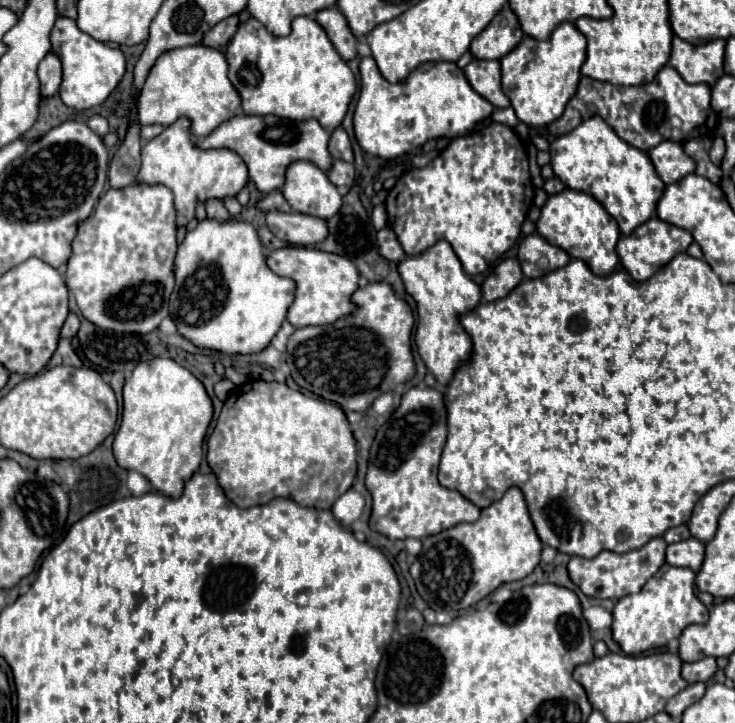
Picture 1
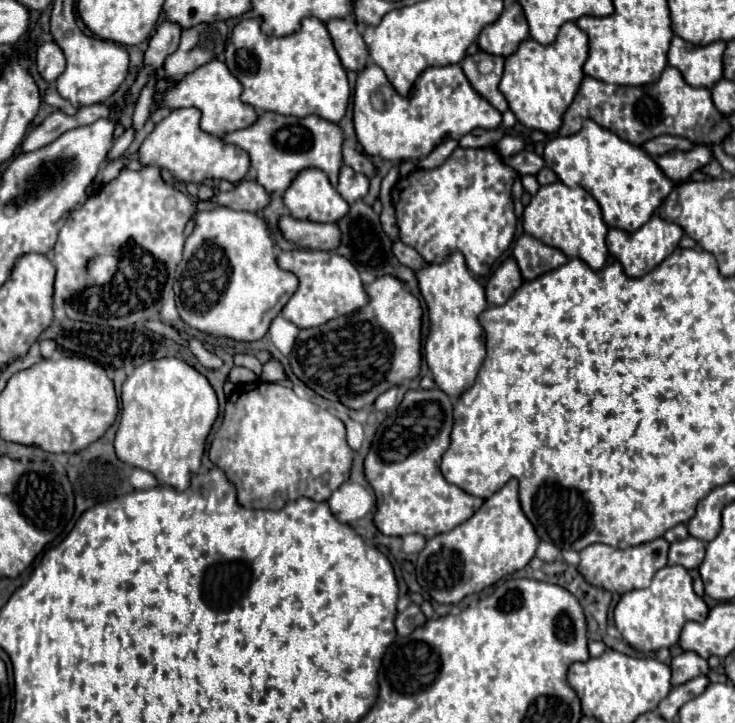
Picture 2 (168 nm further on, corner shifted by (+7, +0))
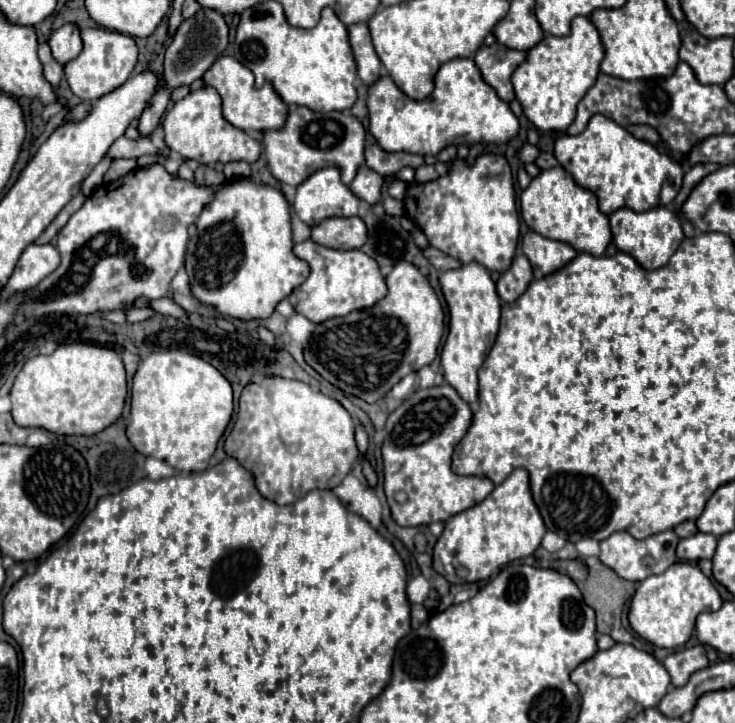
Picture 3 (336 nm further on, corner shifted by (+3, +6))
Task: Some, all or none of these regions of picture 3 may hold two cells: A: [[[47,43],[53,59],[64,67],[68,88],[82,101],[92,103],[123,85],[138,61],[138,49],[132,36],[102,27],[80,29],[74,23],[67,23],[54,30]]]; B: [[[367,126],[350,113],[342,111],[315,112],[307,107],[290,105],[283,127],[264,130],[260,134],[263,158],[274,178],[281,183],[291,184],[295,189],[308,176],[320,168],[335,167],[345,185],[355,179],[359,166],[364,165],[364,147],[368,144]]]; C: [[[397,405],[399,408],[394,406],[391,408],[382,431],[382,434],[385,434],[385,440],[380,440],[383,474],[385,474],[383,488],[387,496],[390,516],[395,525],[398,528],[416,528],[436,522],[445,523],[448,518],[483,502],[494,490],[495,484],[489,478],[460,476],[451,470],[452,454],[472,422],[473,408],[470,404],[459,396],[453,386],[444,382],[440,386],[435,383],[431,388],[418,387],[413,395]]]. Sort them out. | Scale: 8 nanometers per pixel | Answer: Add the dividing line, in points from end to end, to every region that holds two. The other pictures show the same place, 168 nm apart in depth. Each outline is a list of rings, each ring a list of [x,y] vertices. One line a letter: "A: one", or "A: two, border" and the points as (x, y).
A: two, border (80, 29), (79, 35), (82, 42), (82, 50), (64, 67)
B: one
C: one

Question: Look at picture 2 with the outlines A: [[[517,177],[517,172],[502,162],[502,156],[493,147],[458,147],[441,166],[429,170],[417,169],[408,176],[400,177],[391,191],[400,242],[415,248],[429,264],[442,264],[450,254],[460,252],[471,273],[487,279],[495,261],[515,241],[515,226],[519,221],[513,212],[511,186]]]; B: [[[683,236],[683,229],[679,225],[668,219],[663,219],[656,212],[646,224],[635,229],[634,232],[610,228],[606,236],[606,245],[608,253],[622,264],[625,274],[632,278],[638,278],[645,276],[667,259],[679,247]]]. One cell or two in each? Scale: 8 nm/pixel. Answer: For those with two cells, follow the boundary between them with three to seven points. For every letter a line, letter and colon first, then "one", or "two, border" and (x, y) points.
A: one
B: one

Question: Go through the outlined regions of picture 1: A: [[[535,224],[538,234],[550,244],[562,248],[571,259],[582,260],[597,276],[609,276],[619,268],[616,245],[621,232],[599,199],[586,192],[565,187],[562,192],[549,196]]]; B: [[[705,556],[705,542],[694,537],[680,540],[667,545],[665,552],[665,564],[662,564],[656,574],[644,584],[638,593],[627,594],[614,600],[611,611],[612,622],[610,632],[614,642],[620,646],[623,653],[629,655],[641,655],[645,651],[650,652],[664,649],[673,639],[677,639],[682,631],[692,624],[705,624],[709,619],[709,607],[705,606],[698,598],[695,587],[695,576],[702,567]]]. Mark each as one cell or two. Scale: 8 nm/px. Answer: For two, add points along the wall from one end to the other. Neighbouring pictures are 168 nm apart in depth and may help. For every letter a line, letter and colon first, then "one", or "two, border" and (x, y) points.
A: one
B: two, border (665, 563), (689, 567), (695, 573)

